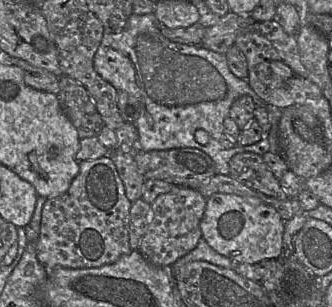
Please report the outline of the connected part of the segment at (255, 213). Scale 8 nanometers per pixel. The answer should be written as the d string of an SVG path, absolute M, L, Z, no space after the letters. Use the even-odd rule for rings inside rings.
M213 194L207 198L200 228L207 244L234 263L256 264L284 255L285 221L273 207L258 199L236 194Z

